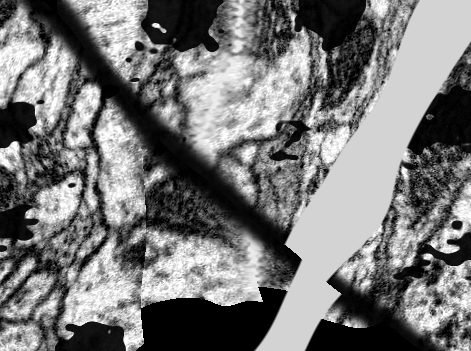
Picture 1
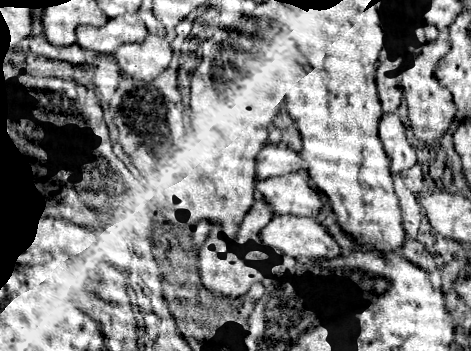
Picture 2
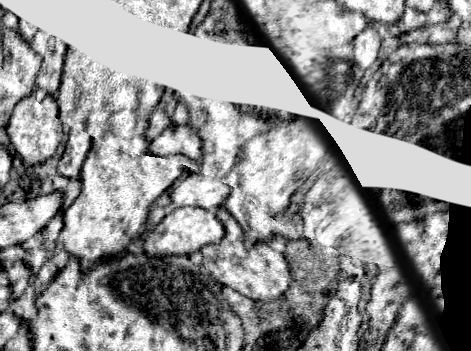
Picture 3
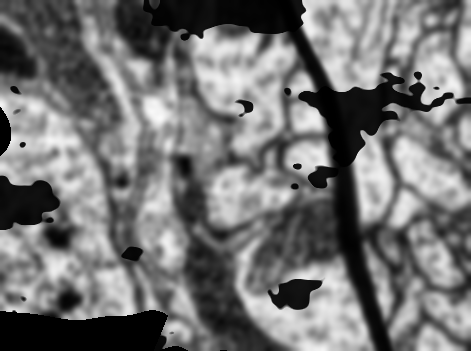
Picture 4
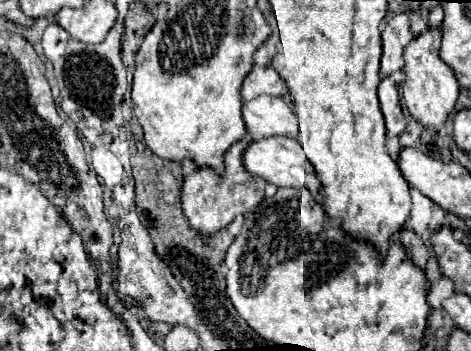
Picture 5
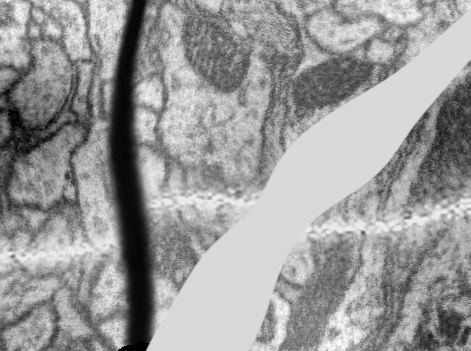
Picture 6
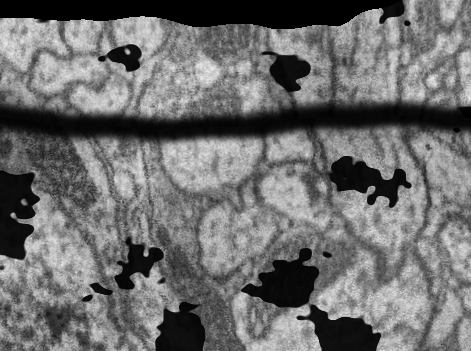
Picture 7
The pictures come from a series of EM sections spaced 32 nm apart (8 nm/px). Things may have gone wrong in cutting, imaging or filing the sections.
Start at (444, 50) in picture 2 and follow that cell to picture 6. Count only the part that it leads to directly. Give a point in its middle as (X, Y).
(41, 91)

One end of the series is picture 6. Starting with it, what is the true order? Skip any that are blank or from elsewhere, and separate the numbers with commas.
6, 7, 4, 5, 3, 1, 2

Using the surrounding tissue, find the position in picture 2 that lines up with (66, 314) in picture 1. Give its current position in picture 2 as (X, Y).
(439, 324)

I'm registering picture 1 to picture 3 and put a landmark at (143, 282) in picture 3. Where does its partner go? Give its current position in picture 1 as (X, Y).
(179, 196)

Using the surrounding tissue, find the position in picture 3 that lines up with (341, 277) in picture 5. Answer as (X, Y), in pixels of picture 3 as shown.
(126, 305)

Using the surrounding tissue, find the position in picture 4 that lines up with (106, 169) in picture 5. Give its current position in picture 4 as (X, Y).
(154, 113)

